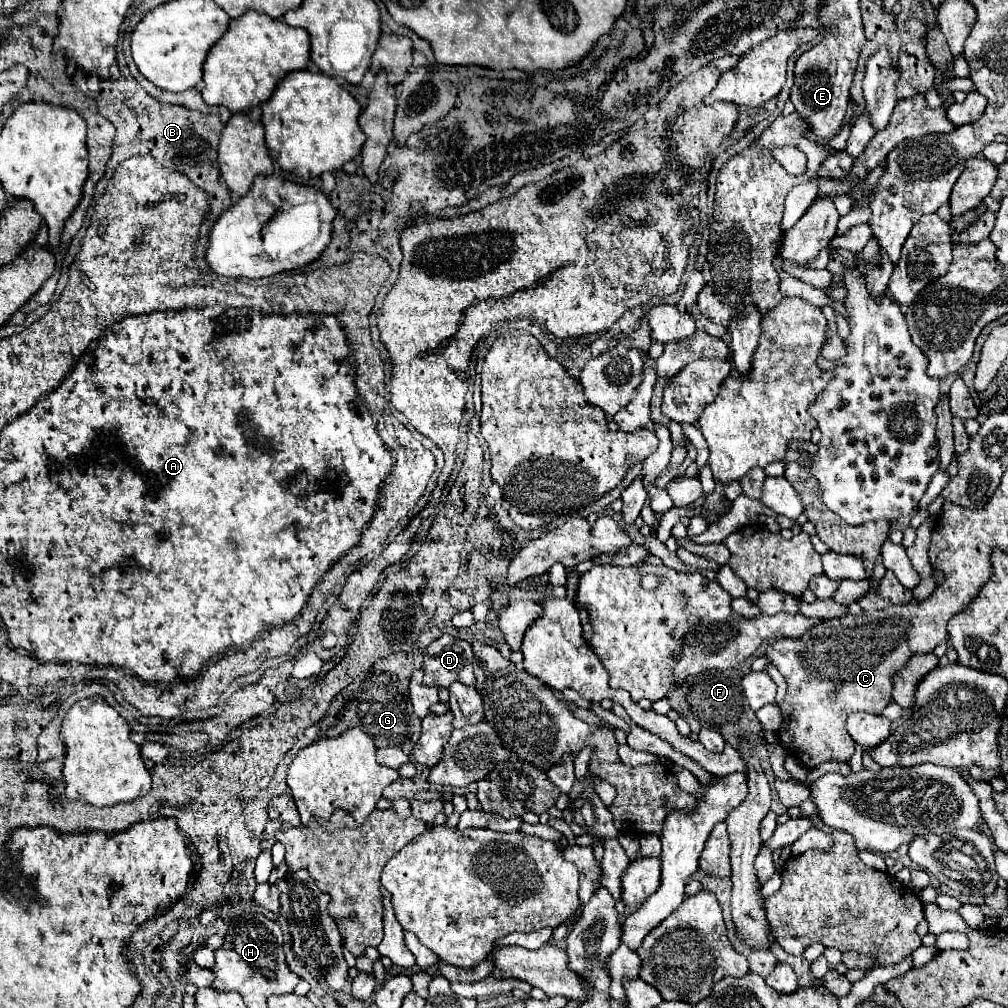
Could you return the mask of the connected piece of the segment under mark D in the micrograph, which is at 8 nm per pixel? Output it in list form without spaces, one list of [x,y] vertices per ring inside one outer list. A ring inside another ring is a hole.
[[[443,634],[435,642],[431,642],[423,654],[425,684],[449,688],[451,682],[463,682],[465,686],[473,686],[473,660],[475,656],[469,642]]]

